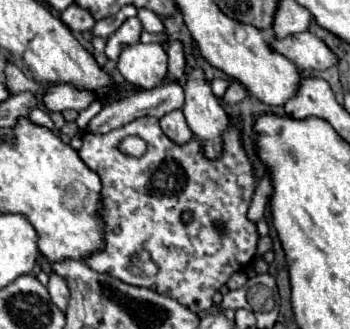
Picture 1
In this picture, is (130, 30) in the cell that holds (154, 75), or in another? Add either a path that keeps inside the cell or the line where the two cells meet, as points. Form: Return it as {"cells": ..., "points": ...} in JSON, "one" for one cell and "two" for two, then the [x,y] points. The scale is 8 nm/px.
{"cells":"two","points":[[117,62],[119,60],[119,55],[121,54],[121,51],[126,46],[129,46],[130,44],[136,44],[136,42],[140,41]]}

